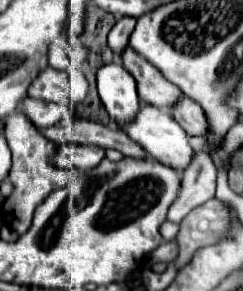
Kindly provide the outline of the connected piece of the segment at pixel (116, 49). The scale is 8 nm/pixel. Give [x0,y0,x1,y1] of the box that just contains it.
[108,16,136,64]

